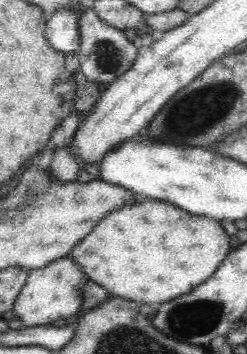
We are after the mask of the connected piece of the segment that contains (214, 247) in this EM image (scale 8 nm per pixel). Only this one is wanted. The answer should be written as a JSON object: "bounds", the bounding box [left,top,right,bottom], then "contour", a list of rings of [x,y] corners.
{"bounds":[68,199,231,306],"contour":[[[136,199],[133,204],[128,202],[121,208],[107,213],[106,217],[104,217],[98,225],[92,228],[89,234],[86,234],[86,237],[83,237],[80,241],[77,241],[77,244],[71,249],[68,256],[71,257],[71,260],[76,265],[79,265],[88,280],[92,280],[94,283],[100,285],[100,287],[103,287],[108,293],[110,293],[110,295],[135,301],[139,305],[149,303],[158,306],[162,302],[170,301],[175,297],[190,293],[192,288],[195,288],[203,281],[206,281],[206,278],[210,277],[210,275],[214,273],[215,269],[218,269],[218,266],[225,260],[225,257],[231,250],[230,239],[228,239],[228,235],[226,235],[220,221],[188,213],[178,206],[173,206],[170,202],[150,199]]]}

